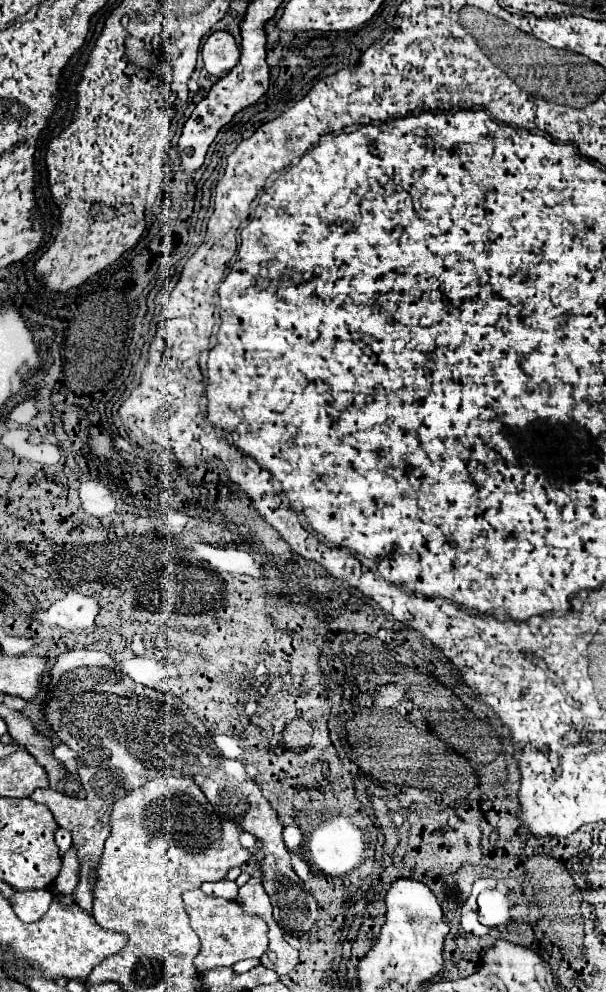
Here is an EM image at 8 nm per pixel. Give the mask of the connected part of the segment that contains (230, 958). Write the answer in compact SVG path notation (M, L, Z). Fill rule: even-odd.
M200 889L184 893L184 907L190 917L190 925L196 931L196 935L202 941L202 949L194 959L194 965L198 973L208 971L212 967L232 967L236 961L250 959L250 957L262 957L262 953L268 947L268 927L264 919L256 915L244 915L240 907L236 907L234 901L226 901L222 897L208 897Z

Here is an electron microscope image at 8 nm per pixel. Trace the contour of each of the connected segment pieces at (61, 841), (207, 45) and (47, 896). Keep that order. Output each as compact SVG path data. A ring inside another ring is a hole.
M58 829L58 831L56 831L56 845L58 845L58 849L60 849L60 857L64 857L64 855L70 851L70 847L72 847L72 837L68 835L68 831L64 831L64 829Z
M228 31L210 33L202 45L202 59L206 71L212 75L222 75L230 71L240 59L240 49L236 45L236 39Z
M26 889L26 891L16 891L10 897L10 903L16 911L16 915L24 921L24 923L32 923L36 919L40 919L40 915L44 915L44 911L48 909L48 903L52 901L52 893L48 889Z

